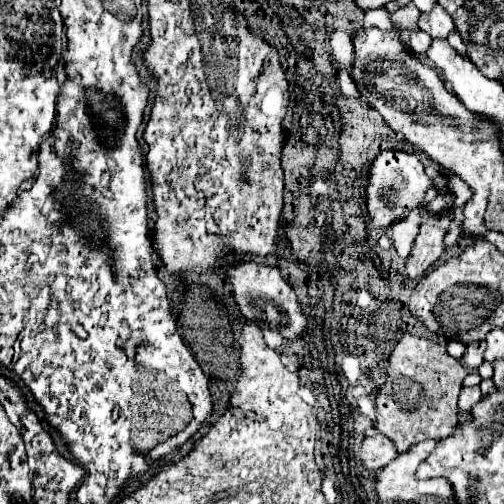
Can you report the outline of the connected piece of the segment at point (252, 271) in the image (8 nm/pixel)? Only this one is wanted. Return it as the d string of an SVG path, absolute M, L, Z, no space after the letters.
M253 261L233 263L229 267L229 279L233 285L235 303L239 305L241 313L247 321L253 321L261 327L277 329L277 333L281 333L289 341L295 341L307 329L309 317L305 315L303 305L299 303L299 299L295 295L295 289L281 277L279 269L257 265Z

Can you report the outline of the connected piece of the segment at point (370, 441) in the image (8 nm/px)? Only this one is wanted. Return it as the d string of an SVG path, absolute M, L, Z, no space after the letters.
M375 431L373 435L365 437L361 453L359 453L359 459L369 471L379 471L387 463L397 459L397 455L399 455L399 451L397 451L395 443L389 437L385 437L379 431Z

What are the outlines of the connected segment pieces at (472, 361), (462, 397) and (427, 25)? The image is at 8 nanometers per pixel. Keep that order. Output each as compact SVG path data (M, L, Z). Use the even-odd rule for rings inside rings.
M477 341L477 343L467 345L467 351L461 357L461 363L465 363L467 367L479 367L483 363L485 349L487 349L487 343L485 341Z
M479 386L463 387L458 399L458 407L465 413L468 413L474 405L476 405L482 397Z
M437 5L429 15L421 15L419 29L427 31L435 39L443 39L445 41L451 35L451 31L455 31L455 23L449 17L449 13L443 7Z

